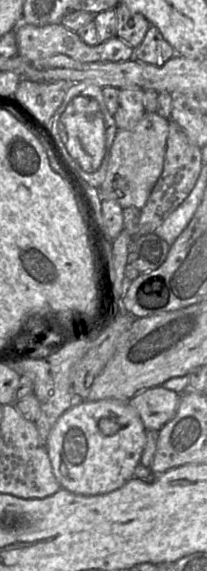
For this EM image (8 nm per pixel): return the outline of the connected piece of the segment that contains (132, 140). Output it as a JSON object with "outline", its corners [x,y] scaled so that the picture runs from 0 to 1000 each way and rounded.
{"outline":[[[700,198],[691,207],[623,228],[570,228],[517,291],[502,317],[478,327],[488,349],[570,354],[589,364],[681,366],[768,313],[792,289],[816,208],[749,198]]]}

